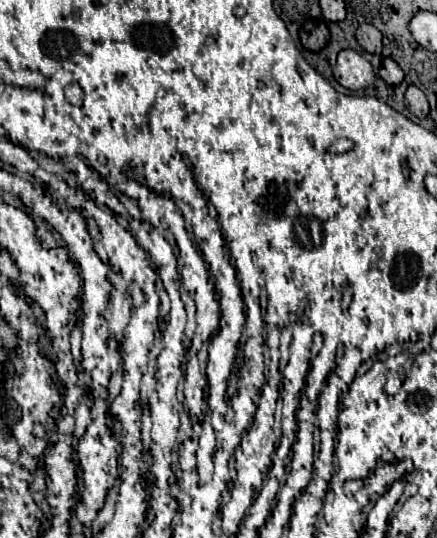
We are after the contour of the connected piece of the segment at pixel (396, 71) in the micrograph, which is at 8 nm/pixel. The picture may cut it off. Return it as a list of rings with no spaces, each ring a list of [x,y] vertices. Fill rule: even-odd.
[[[386,57],[386,59],[382,61],[382,67],[380,67],[380,77],[382,77],[388,85],[400,85],[402,79],[404,79],[404,71],[400,69],[400,65],[398,65],[394,59]]]

